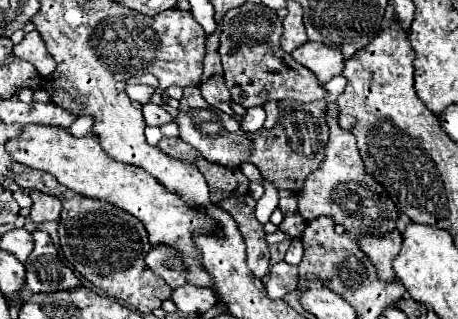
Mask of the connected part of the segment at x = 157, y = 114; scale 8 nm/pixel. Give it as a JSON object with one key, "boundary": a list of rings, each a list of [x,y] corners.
{"boundary":[[[144,104],[142,114],[148,126],[162,126],[166,122],[172,122],[172,116],[162,106],[156,106],[156,104]]]}

